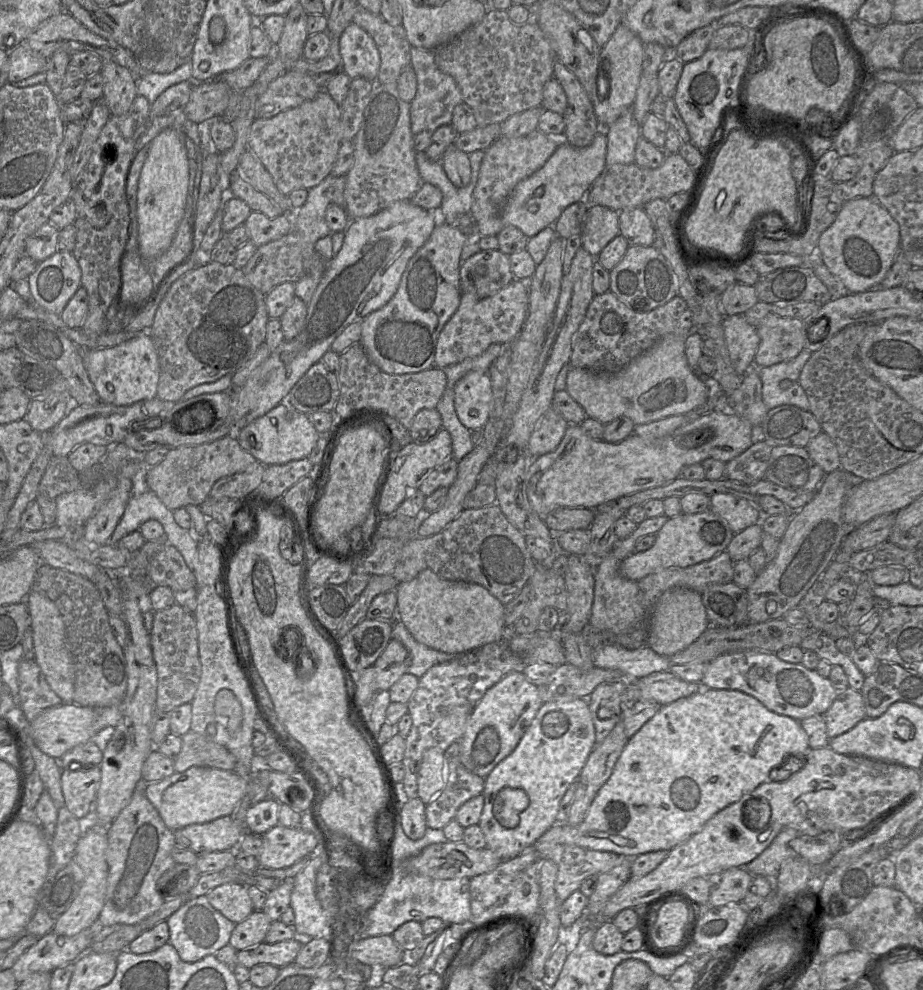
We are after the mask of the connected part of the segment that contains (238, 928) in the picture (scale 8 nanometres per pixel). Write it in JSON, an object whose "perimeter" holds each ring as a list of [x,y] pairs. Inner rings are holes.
{"perimeter":[[[253,911],[248,918],[235,925],[229,940],[230,946],[238,952],[264,942],[271,923],[264,912]]]}

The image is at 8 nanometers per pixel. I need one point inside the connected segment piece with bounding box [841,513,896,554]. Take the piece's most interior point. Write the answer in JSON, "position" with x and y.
{"position":[877,530]}

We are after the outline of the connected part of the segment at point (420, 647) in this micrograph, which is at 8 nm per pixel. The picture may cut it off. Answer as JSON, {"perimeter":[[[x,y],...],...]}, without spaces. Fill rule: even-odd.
{"perimeter":[[[402,621],[392,622],[392,638],[399,640],[408,650],[411,657],[408,673],[418,678],[432,666],[454,660],[460,655],[441,652],[418,642]]]}

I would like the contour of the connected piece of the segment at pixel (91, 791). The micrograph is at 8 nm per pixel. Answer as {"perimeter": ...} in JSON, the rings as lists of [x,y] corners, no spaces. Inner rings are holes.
{"perimeter":[[[74,766],[62,770],[61,787],[65,806],[78,819],[91,812],[100,783],[100,767]]]}

